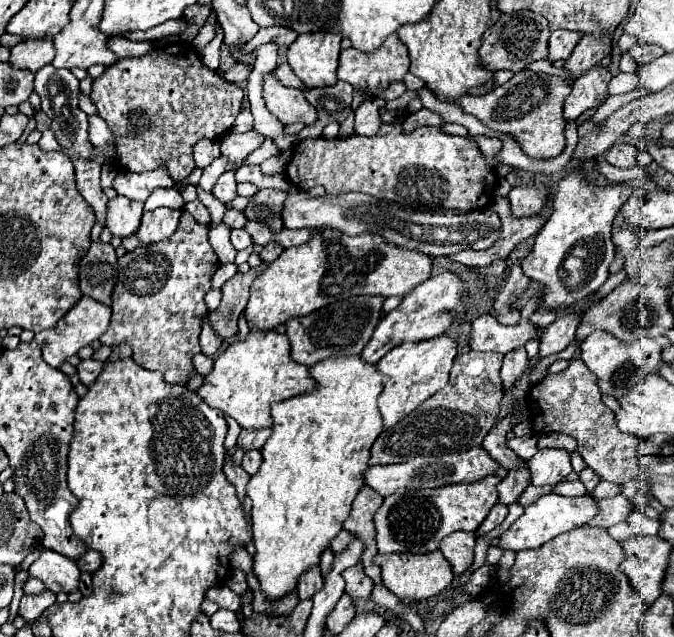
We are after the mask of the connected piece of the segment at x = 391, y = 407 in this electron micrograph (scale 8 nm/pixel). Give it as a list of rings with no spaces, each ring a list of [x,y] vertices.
[[[440,335],[436,339],[428,339],[428,341],[420,341],[420,343],[402,343],[396,349],[388,351],[376,363],[376,367],[380,367],[382,373],[388,377],[384,389],[378,397],[378,409],[384,419],[384,429],[390,429],[396,423],[400,423],[402,417],[410,415],[422,401],[426,401],[436,391],[446,387],[454,357],[456,357],[454,339],[448,335]]]

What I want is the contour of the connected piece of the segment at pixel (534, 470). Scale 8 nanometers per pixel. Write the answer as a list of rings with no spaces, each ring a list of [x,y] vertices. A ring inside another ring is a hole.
[[[540,449],[530,461],[528,469],[532,485],[556,485],[572,473],[570,451],[566,449]]]

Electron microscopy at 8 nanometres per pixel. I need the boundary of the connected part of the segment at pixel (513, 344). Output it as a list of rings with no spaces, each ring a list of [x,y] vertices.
[[[478,317],[472,323],[472,339],[470,345],[474,351],[492,351],[492,353],[508,353],[512,349],[524,347],[530,339],[542,335],[542,329],[532,329],[528,319],[522,317],[520,325],[500,325],[494,317]]]

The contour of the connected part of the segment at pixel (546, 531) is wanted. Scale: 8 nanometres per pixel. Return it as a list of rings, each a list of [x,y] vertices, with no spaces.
[[[556,493],[540,497],[534,505],[524,509],[524,515],[512,523],[508,531],[500,535],[500,547],[502,549],[512,549],[512,551],[522,551],[522,549],[538,549],[540,545],[552,541],[552,537],[570,531],[574,527],[586,525],[592,517],[596,517],[596,501],[592,495],[580,495],[580,497],[562,497]]]

